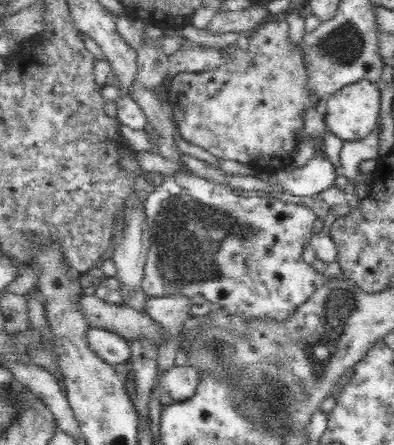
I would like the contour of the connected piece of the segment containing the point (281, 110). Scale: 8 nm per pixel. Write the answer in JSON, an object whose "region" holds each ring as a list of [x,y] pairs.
{"region":[[[286,20],[263,21],[262,25],[259,25],[259,29],[248,38],[247,49],[241,49],[237,44],[229,45],[223,49],[223,55],[226,55],[226,62],[223,62],[219,69],[211,69],[211,71],[201,71],[199,73],[182,72],[175,75],[170,81],[167,89],[168,100],[178,133],[183,136],[185,141],[203,147],[203,149],[212,153],[219,160],[225,158],[239,161],[239,163],[258,163],[263,165],[263,167],[269,165],[269,167],[275,167],[276,169],[286,168],[291,164],[291,153],[293,153],[293,149],[295,149],[295,145],[297,145],[297,141],[299,141],[299,137],[301,137],[301,133],[304,131],[305,111],[307,111],[307,107],[315,107],[317,101],[319,101],[319,94],[311,88],[311,82],[309,82],[309,73],[307,64],[305,64],[305,58],[303,58],[303,50],[299,47],[299,43],[293,45],[293,41],[291,41],[289,24],[287,24]]]}

